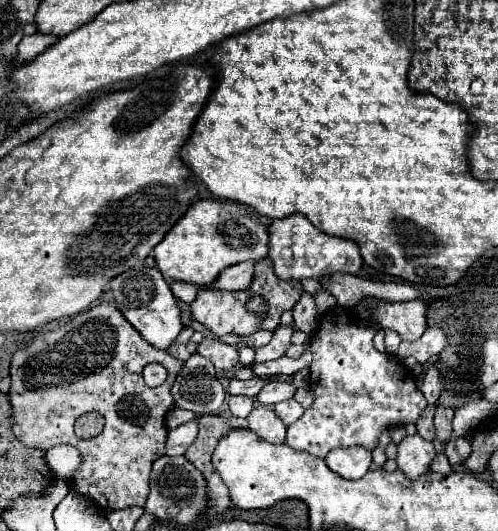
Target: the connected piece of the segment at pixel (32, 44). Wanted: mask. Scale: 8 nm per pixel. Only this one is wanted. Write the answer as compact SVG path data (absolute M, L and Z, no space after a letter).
M34 33L30 37L24 37L20 41L20 47L18 47L18 53L16 53L16 59L20 63L28 61L28 59L34 59L34 55L42 53L46 47L50 47L52 43L56 43L56 37L50 37L50 35L40 35L40 33Z

